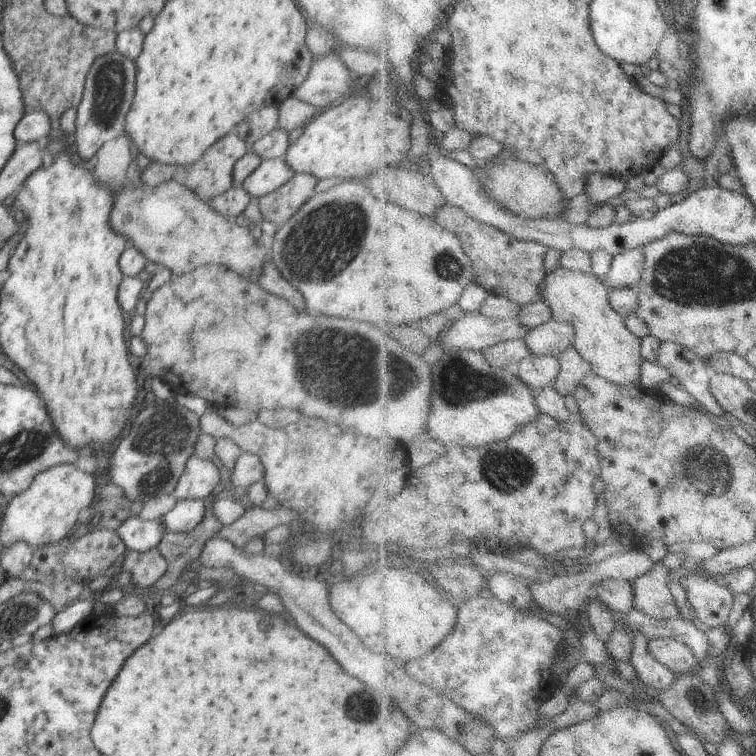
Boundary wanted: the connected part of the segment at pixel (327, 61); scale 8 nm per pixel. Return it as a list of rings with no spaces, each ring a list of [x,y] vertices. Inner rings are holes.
[[[338,49],[334,53],[327,54],[313,61],[304,82],[301,82],[293,90],[291,97],[296,97],[302,102],[311,104],[316,109],[333,105],[354,93],[350,87],[351,76],[356,79],[356,76],[352,75],[341,61]]]

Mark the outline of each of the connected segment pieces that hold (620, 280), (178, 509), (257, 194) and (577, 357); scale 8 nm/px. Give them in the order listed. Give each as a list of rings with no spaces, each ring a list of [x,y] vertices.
[[[638,247],[615,257],[613,269],[606,278],[610,290],[626,287],[638,287],[644,278],[647,265],[647,250]]]
[[[186,499],[177,502],[175,507],[163,517],[165,530],[183,530],[183,532],[191,531],[198,526],[204,518],[204,500],[203,499]]]
[[[284,158],[263,160],[242,186],[252,198],[259,199],[286,184],[294,175]]]
[[[576,344],[572,345],[564,354],[562,370],[554,386],[563,397],[575,394],[577,388],[593,372],[593,364],[578,350]]]

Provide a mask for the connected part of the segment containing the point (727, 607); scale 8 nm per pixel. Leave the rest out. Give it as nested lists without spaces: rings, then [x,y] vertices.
[[[698,575],[685,577],[682,585],[696,617],[709,629],[728,624],[735,595],[728,586]]]

